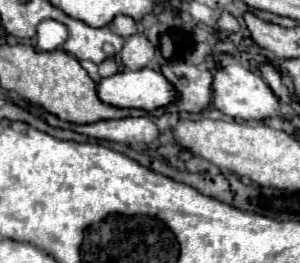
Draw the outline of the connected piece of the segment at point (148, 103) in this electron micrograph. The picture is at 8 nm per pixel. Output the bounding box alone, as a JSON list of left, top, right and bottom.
[96,69,180,111]

